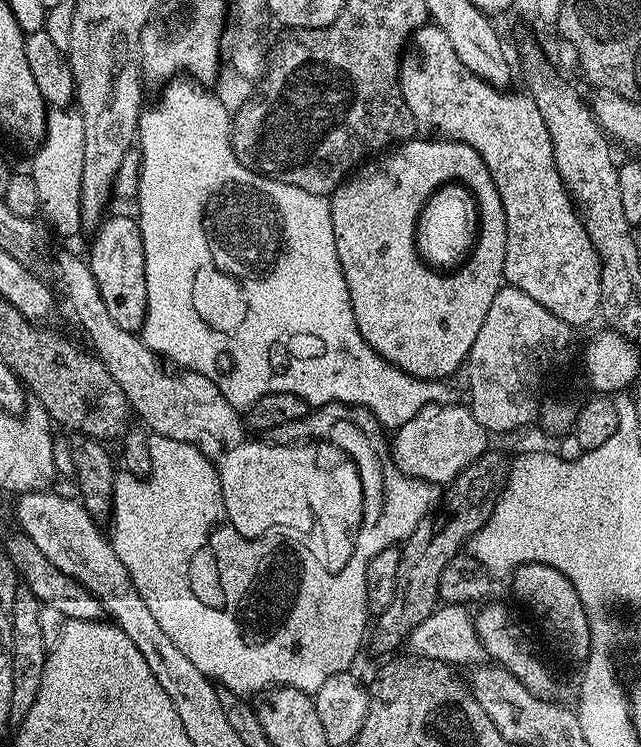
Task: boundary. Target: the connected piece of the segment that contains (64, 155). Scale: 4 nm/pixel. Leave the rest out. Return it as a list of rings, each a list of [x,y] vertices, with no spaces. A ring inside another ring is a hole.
[[[71,107],[52,108],[47,113],[44,137],[39,141],[38,147],[40,149],[32,156],[32,180],[36,183],[36,200],[60,235],[76,236],[82,232],[80,203],[82,202],[82,170],[84,169],[84,151],[86,150],[86,134],[79,111],[73,110]]]

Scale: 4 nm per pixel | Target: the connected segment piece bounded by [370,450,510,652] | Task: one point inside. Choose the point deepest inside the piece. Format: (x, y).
(471, 497)

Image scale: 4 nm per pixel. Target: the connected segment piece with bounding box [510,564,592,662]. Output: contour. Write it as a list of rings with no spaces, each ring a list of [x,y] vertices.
[[[524,564],[510,577],[516,596],[536,615],[536,620],[552,635],[552,640],[572,660],[587,661],[592,645],[592,631],[588,625],[588,615],[580,601],[578,590],[558,570],[545,564]]]

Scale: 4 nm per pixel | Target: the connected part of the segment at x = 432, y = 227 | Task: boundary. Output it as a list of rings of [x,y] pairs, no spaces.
[[[448,178],[434,186],[424,186],[424,210],[416,228],[418,248],[422,252],[422,268],[428,274],[462,274],[476,258],[480,246],[484,244],[484,202],[476,186],[466,184],[460,178]]]

